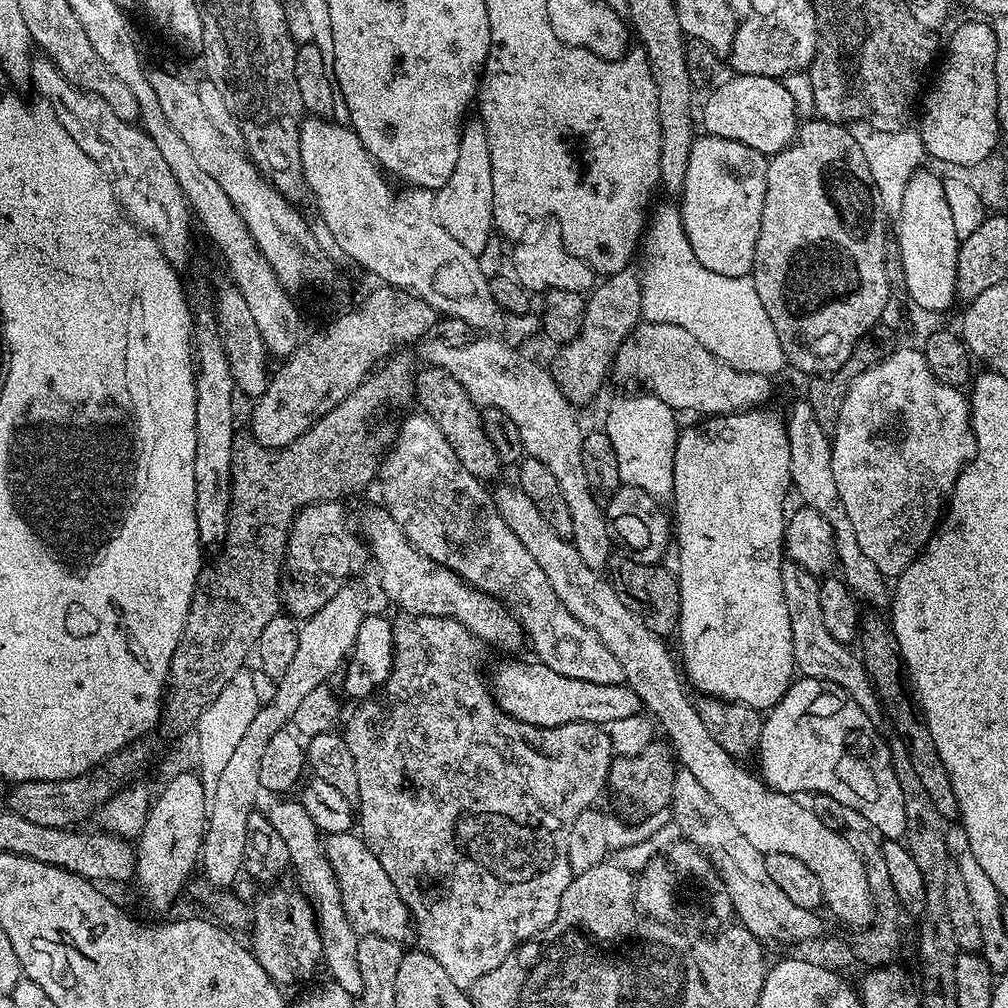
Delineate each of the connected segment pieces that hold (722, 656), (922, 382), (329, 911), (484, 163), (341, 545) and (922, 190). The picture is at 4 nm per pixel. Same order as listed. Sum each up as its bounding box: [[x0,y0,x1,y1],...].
[[674,410,796,710],[831,346,976,578],[266,798,364,998],[435,118,494,254],[280,502,369,618],[895,170,961,312]]

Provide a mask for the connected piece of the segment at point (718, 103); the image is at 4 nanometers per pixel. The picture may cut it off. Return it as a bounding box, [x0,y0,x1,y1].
[703,74,798,158]

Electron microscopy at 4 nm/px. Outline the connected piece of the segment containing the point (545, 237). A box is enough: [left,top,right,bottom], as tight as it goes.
[512,222,594,294]

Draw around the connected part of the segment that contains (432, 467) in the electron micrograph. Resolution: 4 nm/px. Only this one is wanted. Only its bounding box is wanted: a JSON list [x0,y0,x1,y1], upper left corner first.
[378,410,625,686]

